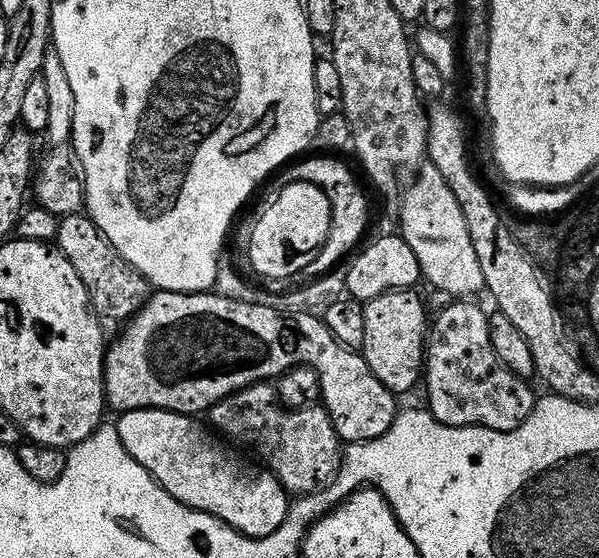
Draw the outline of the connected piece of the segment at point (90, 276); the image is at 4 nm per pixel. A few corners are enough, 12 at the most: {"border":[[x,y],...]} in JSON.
{"border":[[87,215],[63,217],[60,255],[97,316],[127,322],[150,296]]}

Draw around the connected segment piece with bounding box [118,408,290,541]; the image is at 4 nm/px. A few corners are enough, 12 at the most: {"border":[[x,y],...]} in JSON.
{"border":[[139,408],[122,446],[176,501],[248,537],[273,536],[289,493],[252,484],[191,415]]}

